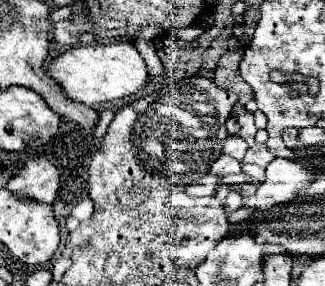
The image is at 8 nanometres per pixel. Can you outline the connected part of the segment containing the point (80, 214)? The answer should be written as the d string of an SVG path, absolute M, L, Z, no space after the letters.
M83 199L83 201L71 211L71 215L73 215L77 221L89 219L89 217L93 215L93 201L91 201L91 199Z

